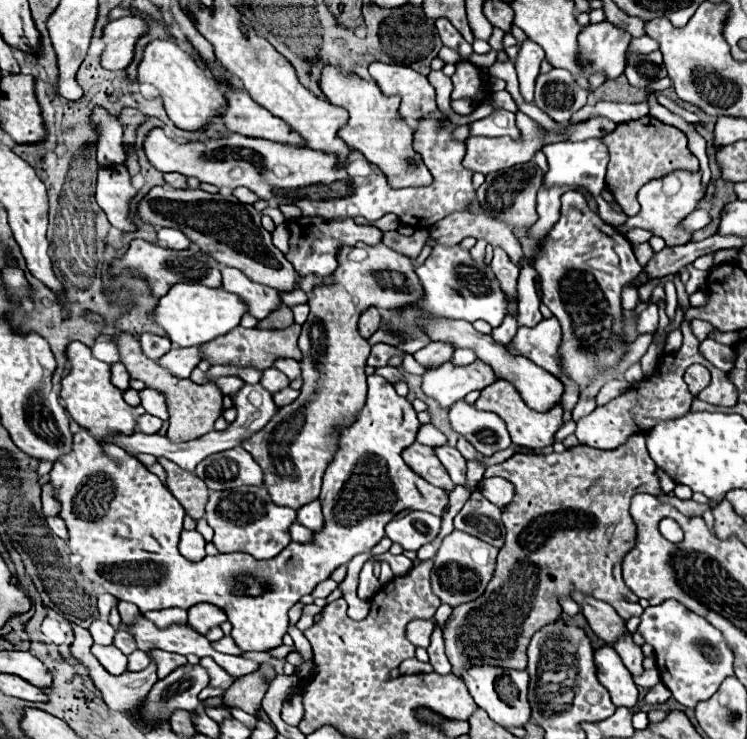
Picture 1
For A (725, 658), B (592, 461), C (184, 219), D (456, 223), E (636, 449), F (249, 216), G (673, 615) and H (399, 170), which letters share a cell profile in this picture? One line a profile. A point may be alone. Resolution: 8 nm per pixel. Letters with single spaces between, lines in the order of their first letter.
A G
B E
C F
D
H

